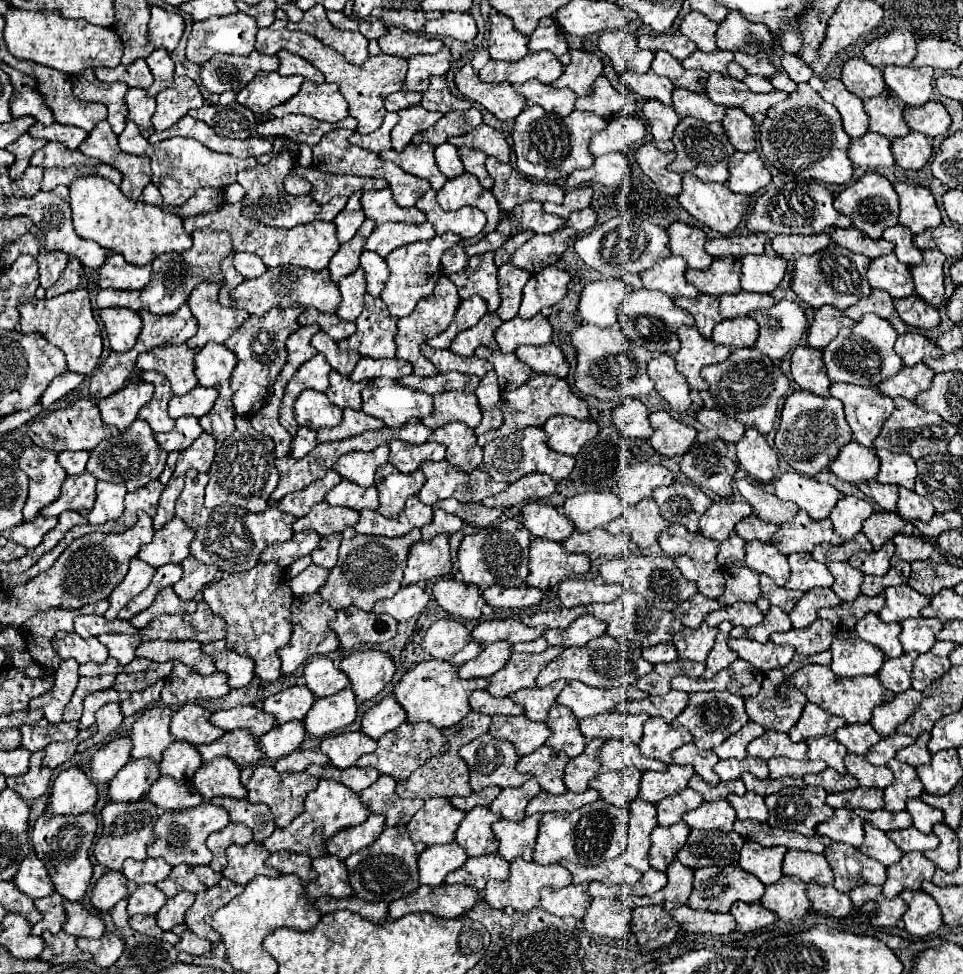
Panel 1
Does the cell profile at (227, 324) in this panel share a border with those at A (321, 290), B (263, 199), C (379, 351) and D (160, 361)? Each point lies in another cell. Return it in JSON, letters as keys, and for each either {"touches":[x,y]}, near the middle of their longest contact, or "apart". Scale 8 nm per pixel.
{"A":{"touches":[242,309]},"B":"apart","C":"apart","D":{"touches":[190,347]}}

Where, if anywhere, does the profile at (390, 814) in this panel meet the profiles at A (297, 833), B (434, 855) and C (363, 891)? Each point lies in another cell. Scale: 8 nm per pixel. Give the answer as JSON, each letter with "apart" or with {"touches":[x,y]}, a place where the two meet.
{"A":{"touches":[364,805]},"B":"apart","C":{"touches":[395,826]}}

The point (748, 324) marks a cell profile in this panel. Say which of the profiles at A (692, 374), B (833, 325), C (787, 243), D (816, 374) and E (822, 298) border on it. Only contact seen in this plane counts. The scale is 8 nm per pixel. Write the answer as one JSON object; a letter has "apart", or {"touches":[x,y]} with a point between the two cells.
{"A":{"touches":[722,344]},"B":"apart","C":"apart","D":"apart","E":"apart"}

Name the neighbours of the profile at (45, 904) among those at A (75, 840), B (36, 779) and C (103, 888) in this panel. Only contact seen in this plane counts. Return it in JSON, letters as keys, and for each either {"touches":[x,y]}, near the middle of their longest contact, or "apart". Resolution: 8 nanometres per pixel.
{"A":{"touches":[59,894]},"B":"apart","C":"apart"}

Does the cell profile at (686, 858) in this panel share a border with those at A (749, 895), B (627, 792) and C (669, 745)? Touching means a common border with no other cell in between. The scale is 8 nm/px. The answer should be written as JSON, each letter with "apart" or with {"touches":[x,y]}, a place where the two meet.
{"A":{"touches":[716,865]},"B":"apart","C":"apart"}

